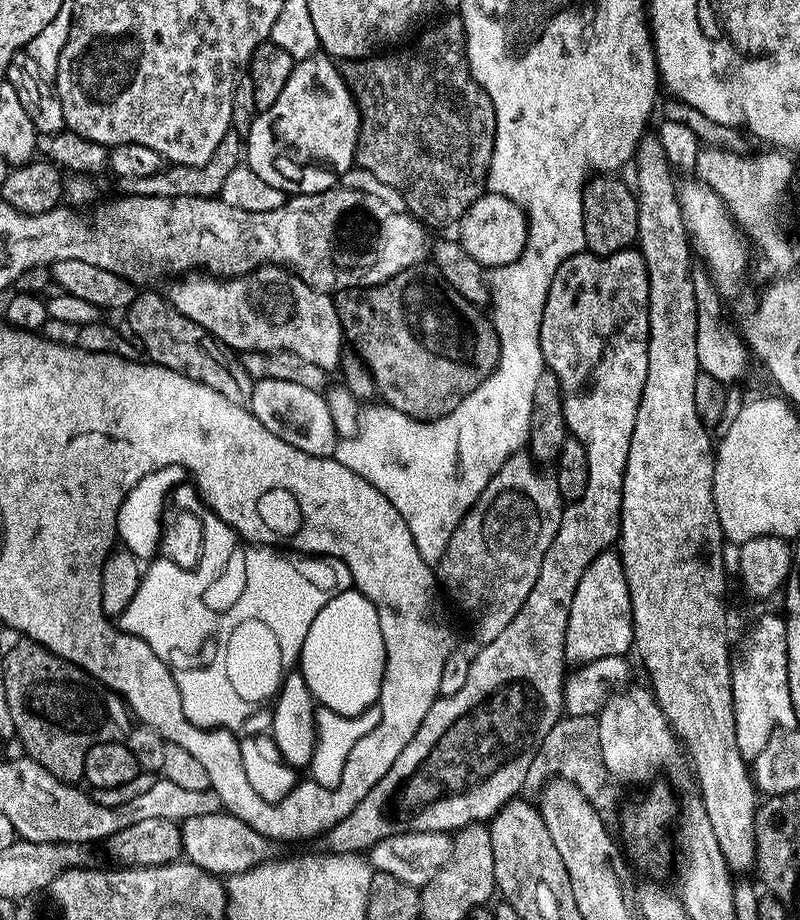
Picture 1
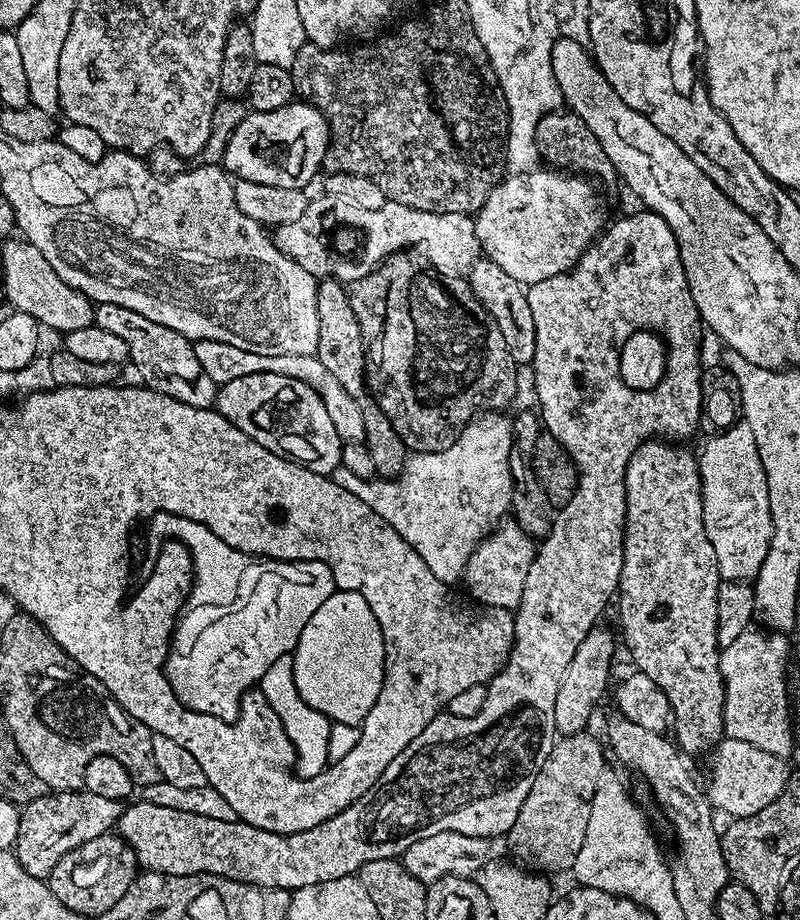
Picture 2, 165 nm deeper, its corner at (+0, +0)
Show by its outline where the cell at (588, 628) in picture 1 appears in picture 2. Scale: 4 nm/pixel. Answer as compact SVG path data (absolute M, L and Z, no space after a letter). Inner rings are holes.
M597 626L586 634L582 646L574 650L574 658L570 658L570 666L566 666L566 678L562 678L562 686L558 686L558 702L554 702L554 726L561 737L578 734L589 727L588 723L608 688L616 644L618 648L617 637L615 640L603 626Z

